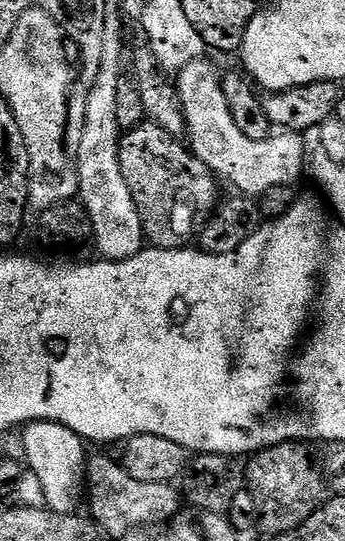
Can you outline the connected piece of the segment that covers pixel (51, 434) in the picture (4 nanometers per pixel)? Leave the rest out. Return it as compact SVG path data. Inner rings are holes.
M51 421L43 422L44 435L21 438L22 453L42 488L42 497L45 508L64 514L66 510L74 507L77 500L78 488L81 488L81 477L88 471L87 442L72 432L68 427Z

